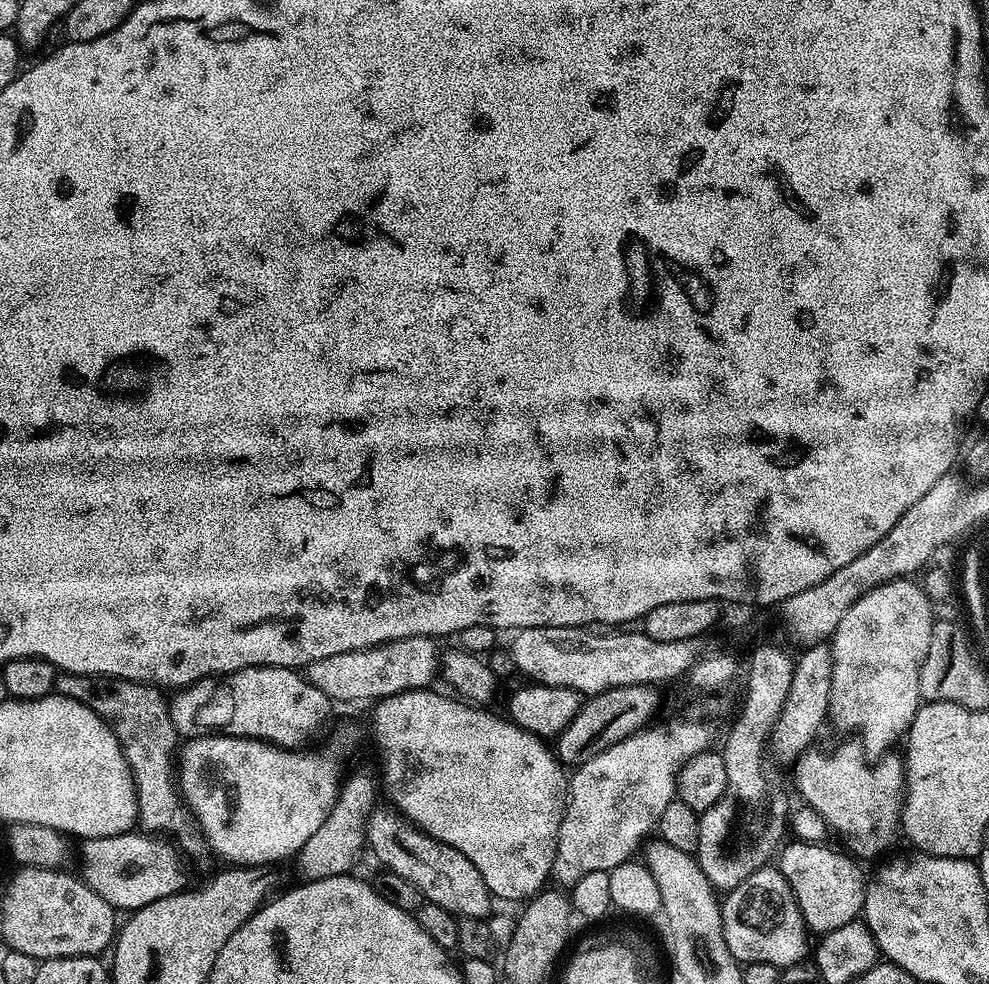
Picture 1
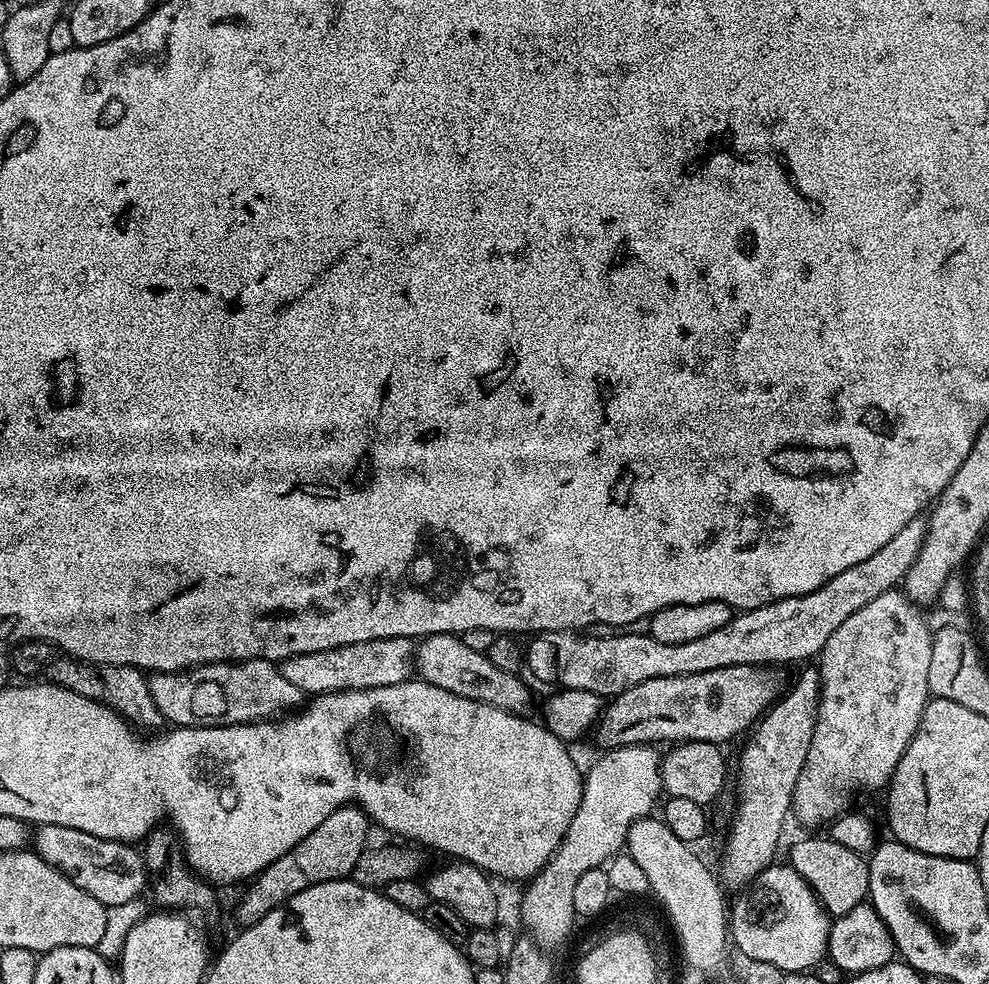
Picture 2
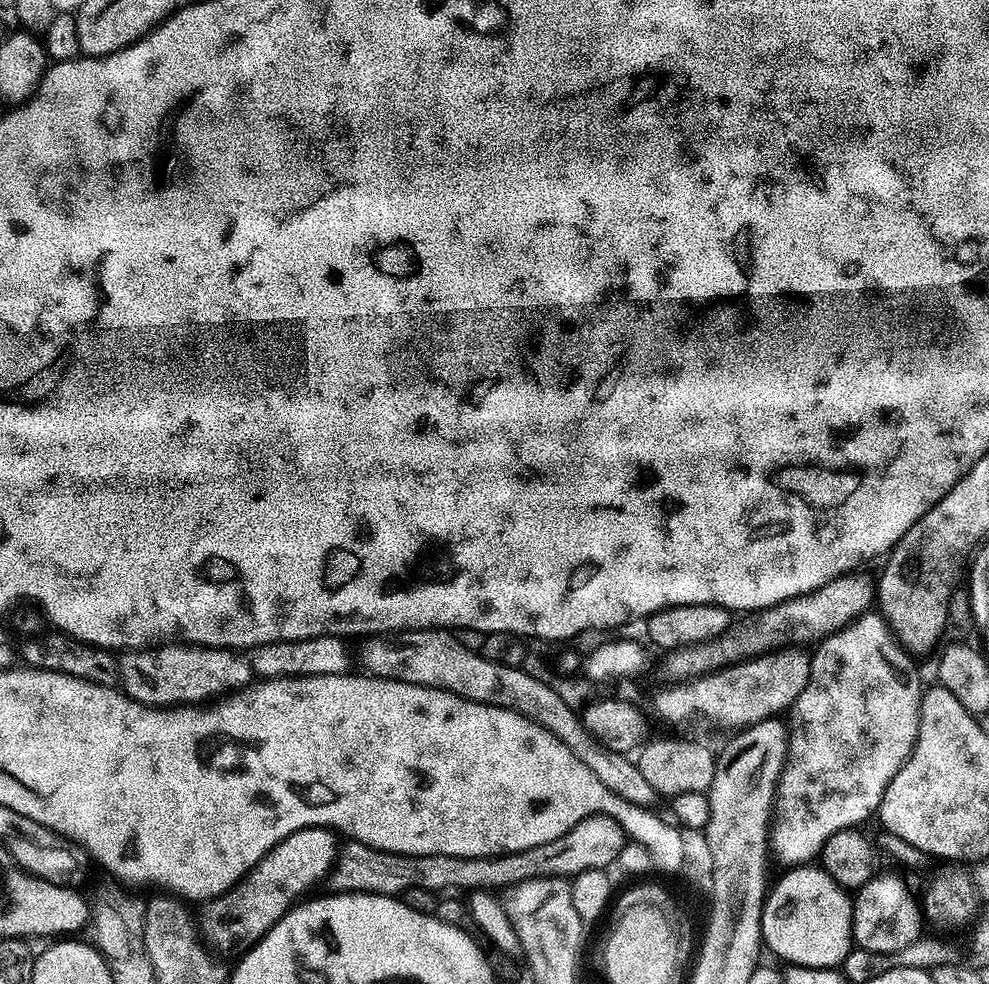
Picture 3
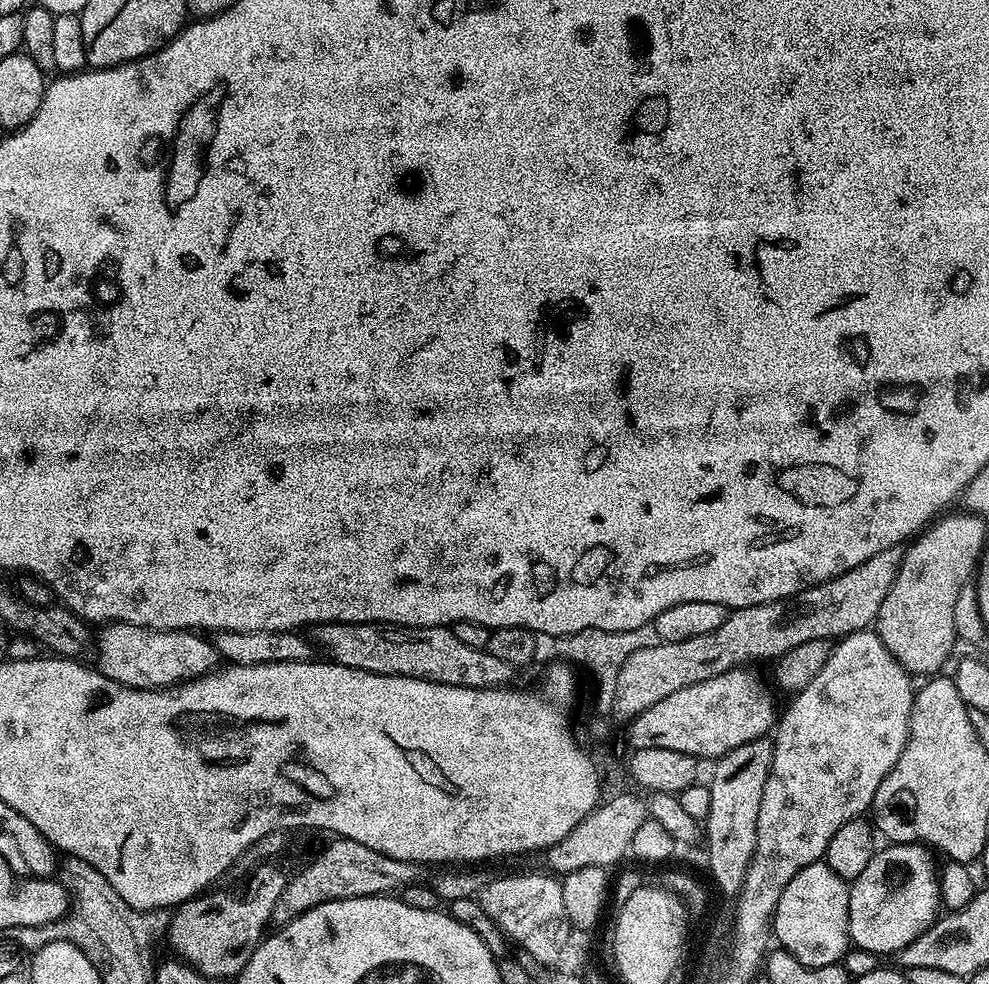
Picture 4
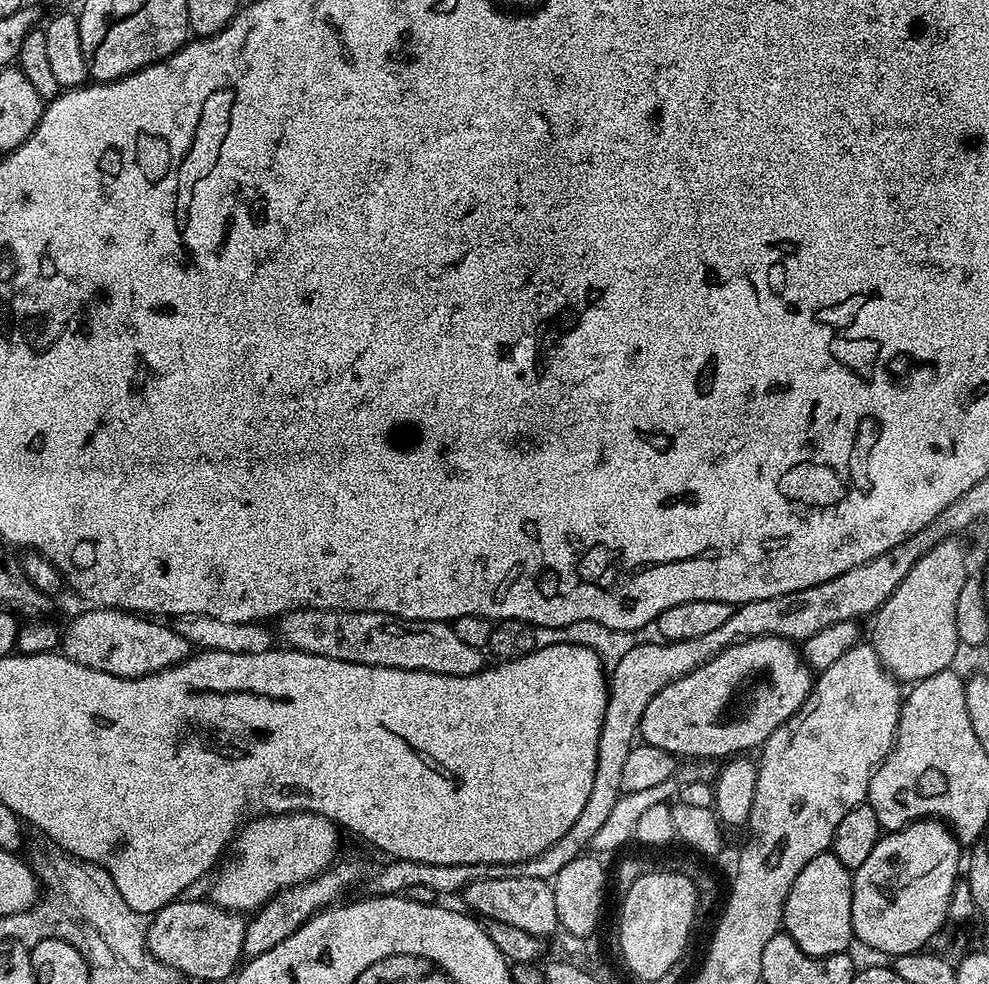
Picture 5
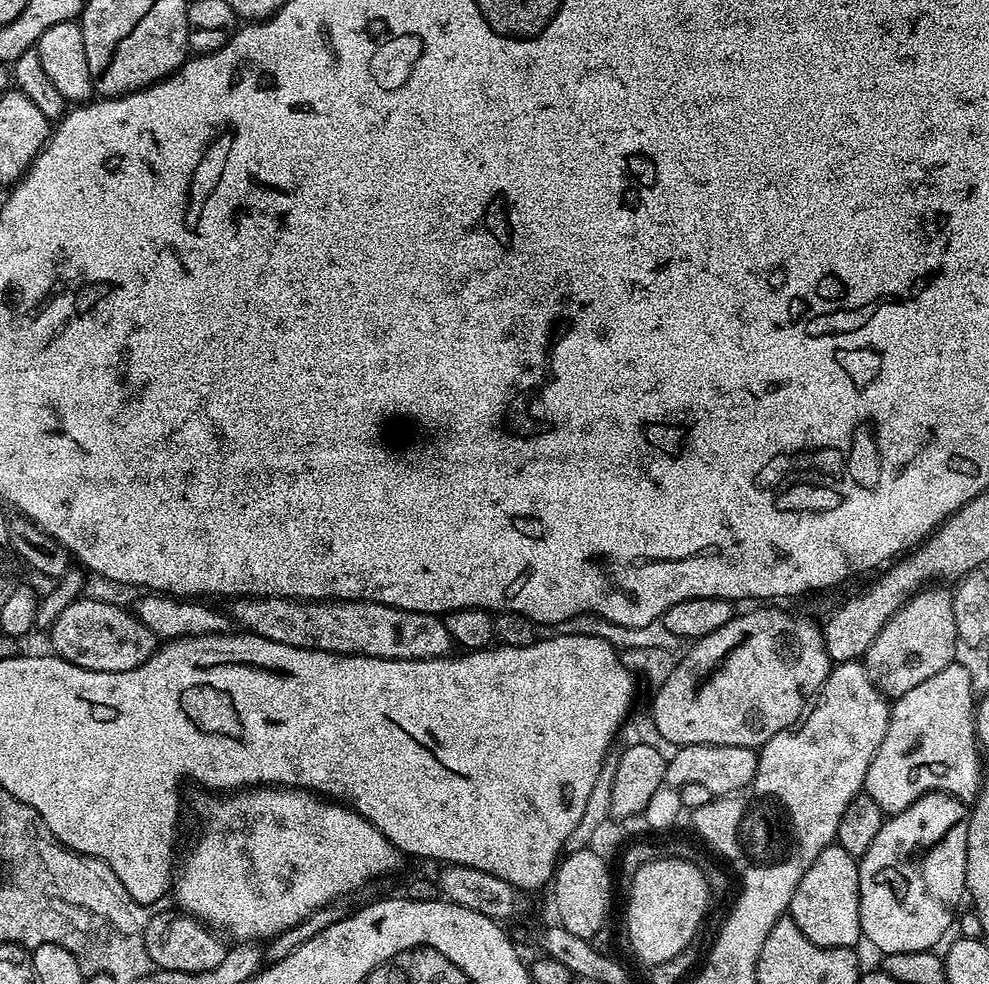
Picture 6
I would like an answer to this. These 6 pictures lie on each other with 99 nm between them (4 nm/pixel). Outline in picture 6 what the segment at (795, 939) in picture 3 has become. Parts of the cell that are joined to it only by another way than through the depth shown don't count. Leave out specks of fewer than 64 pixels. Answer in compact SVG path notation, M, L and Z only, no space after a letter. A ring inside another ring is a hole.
M832 843L814 862L810 862L810 870L802 874L802 882L798 882L798 890L794 890L790 915L793 922L814 942L823 948L850 948L855 949L856 943L861 943L860 930L860 865L857 857L846 850L842 850L837 843Z

